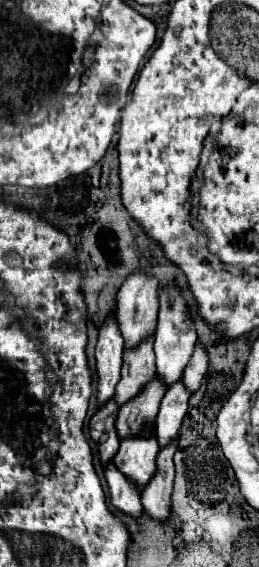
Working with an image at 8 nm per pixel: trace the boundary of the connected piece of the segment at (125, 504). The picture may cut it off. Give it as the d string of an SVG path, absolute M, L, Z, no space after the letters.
M112 463L106 467L106 481L108 481L108 489L110 489L110 503L126 515L140 517L142 503L140 503L138 489Z

